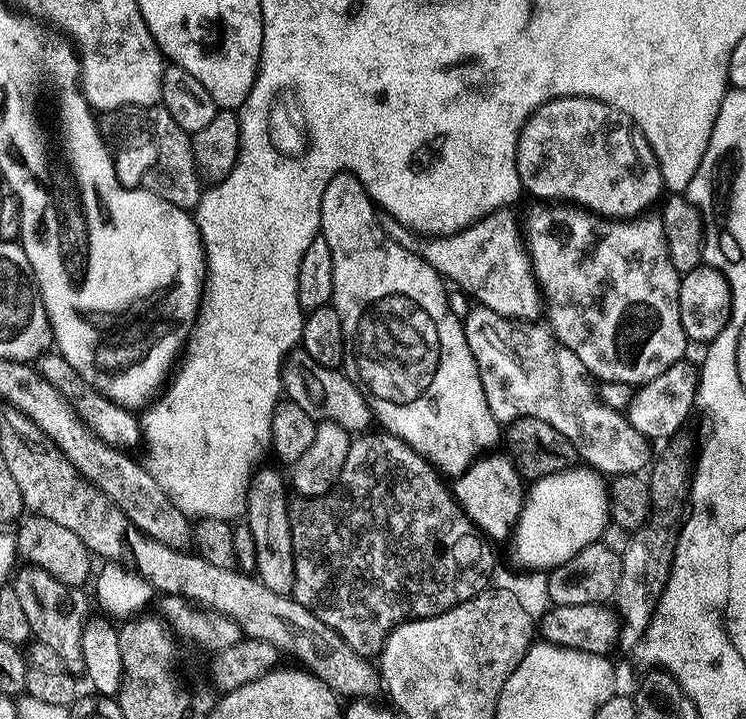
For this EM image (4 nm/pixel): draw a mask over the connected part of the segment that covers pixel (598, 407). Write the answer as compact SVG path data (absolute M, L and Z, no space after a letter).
M472 306L462 323L470 354L474 354L474 362L482 378L482 390L486 394L488 409L497 422L507 426L519 416L542 418L542 422L550 422L558 434L570 441L577 457L587 467L612 478L645 471L643 468L648 464L650 441L638 434L634 426L630 426L623 411L616 411L600 400L597 385L586 366L582 366L582 358L578 358L574 350L560 343L543 323L540 325L540 322L513 320L510 316L503 316L483 306Z

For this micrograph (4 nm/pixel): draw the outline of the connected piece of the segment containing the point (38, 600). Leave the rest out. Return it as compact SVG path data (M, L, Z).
M24 566L14 576L14 587L18 599L22 602L22 610L26 610L26 618L30 618L33 637L39 643L50 646L54 654L58 654L60 663L65 670L73 674L84 671L84 659L82 658L82 630L86 623L86 617L78 608L72 608L72 604L64 604L64 592L62 582L54 578L46 570Z

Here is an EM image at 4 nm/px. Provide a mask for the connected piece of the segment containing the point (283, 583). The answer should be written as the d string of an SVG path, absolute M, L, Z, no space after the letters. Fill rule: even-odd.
M261 467L252 473L248 487L248 510L246 523L253 534L256 547L255 575L274 594L292 596L294 586L294 550L292 549L293 517L288 517L288 492L286 480L272 468ZM284 484L285 488L284 489Z

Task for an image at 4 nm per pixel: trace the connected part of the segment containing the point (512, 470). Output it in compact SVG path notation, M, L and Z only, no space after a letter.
M492 454L481 455L478 458L478 466L471 463L465 472L455 477L454 495L456 503L463 508L464 513L472 519L473 524L485 537L491 538L493 541L495 541L494 539L504 540L507 536L509 539L513 535L517 520L520 519L520 509L524 506L526 488L515 464L507 455L488 455Z

